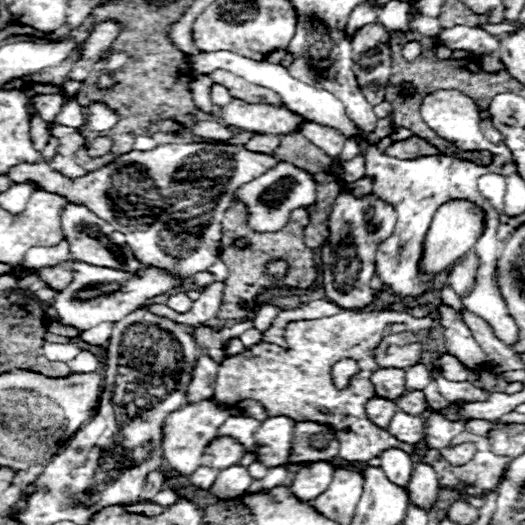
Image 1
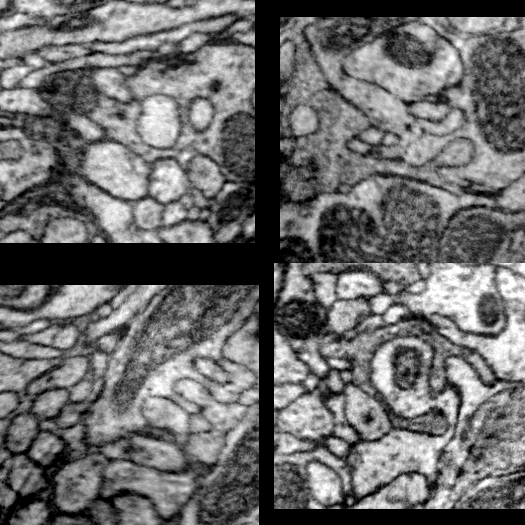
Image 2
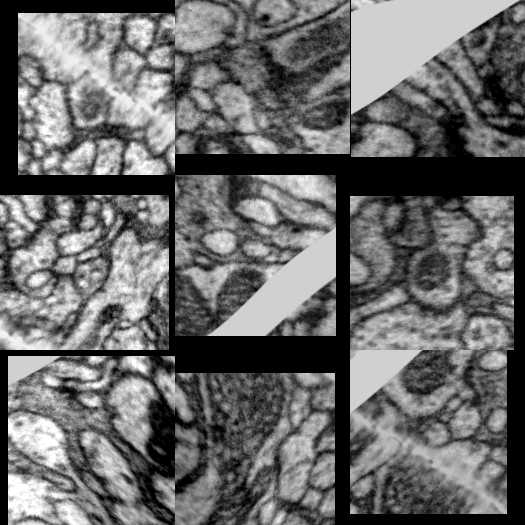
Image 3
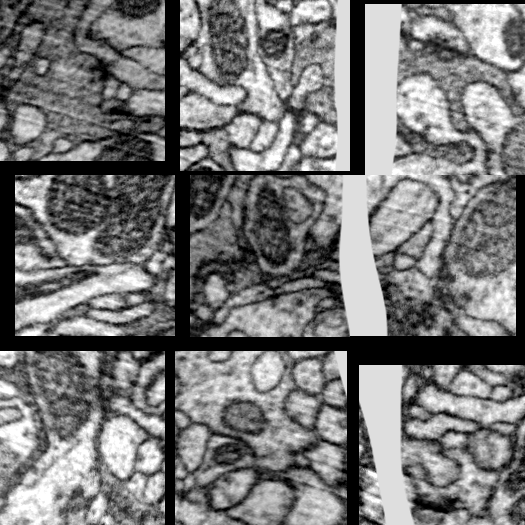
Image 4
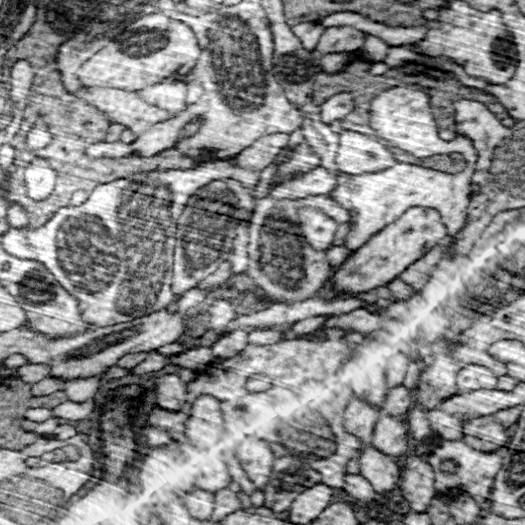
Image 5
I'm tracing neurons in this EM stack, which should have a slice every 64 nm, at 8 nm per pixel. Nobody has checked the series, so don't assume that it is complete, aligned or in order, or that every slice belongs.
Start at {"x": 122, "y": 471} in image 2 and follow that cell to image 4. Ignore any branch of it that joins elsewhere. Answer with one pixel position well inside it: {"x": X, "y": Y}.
{"x": 470, "y": 492}

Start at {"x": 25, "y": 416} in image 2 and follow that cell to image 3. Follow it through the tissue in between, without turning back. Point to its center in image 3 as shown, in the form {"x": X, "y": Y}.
{"x": 129, "y": 65}

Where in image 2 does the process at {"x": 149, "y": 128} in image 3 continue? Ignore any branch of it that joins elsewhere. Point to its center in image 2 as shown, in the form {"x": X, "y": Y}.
{"x": 27, "y": 480}

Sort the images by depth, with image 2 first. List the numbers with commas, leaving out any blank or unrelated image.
2, 5, 4, 1, 3

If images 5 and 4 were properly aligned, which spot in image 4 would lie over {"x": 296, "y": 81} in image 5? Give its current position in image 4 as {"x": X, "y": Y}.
{"x": 277, "y": 54}

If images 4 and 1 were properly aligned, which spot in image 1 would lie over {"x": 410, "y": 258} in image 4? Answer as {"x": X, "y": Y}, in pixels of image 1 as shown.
{"x": 450, "y": 284}

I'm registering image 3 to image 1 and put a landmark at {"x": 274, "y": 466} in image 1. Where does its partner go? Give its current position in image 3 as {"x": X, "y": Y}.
{"x": 50, "y": 136}

